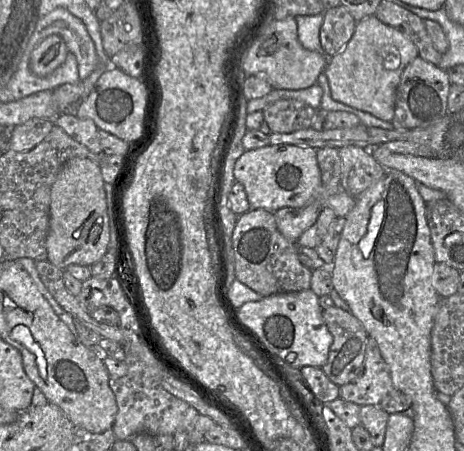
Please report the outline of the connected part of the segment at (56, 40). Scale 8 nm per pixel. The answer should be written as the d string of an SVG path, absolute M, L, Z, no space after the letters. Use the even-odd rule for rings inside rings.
M56 34L50 35L33 50L30 69L39 77L48 76L63 64L68 53L63 39Z

